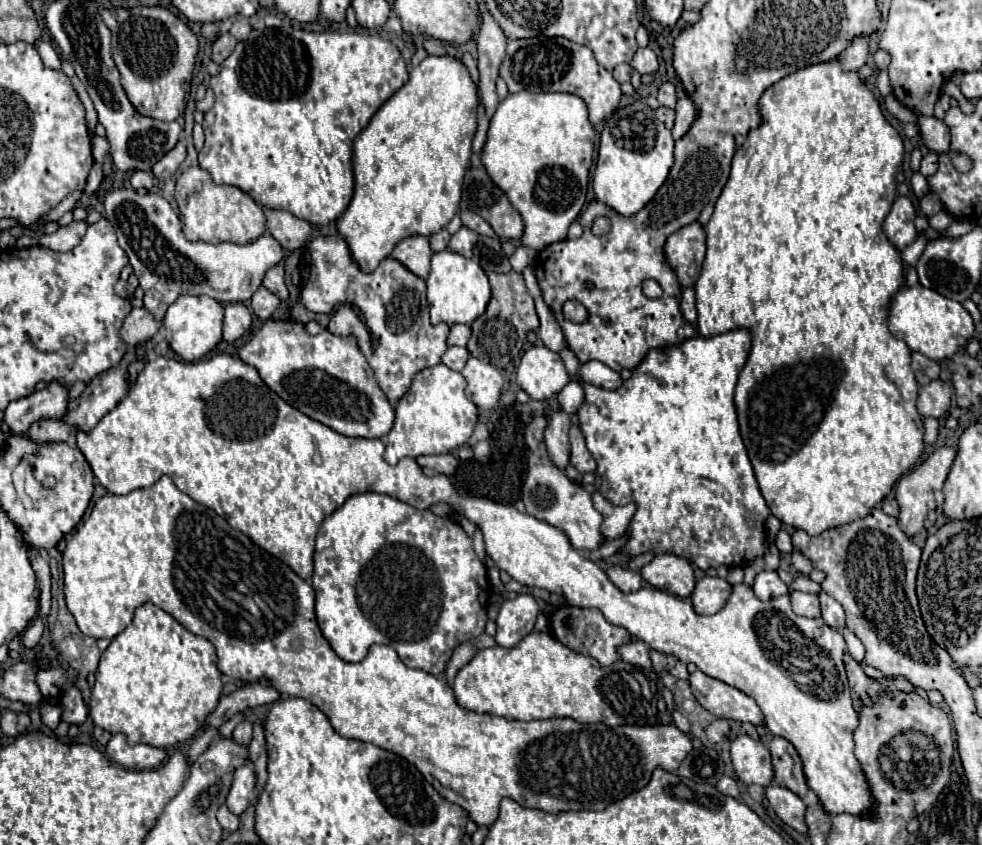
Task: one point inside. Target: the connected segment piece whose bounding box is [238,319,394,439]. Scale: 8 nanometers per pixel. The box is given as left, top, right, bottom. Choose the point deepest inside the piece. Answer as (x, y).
(326, 377)

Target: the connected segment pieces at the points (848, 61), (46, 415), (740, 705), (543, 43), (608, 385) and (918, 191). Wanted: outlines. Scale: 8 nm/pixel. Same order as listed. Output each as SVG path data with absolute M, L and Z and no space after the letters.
M858 37L854 39L854 43L844 51L840 65L844 71L858 71L868 57L868 39L866 37Z
M50 383L48 389L36 391L28 397L10 401L4 411L4 425L14 435L24 435L28 427L42 419L60 419L66 411L68 391L58 383Z
M702 671L690 673L688 681L698 703L712 715L732 721L748 721L752 725L760 725L764 721L758 703L752 697L738 691L736 687L712 679Z
M530 37L508 41L506 55L500 65L500 77L506 81L510 93L518 91L564 91L584 99L590 111L590 123L597 125L609 119L619 107L620 83L594 59L592 51L584 45L572 43L564 37Z
M588 361L580 365L578 371L578 381L582 383L590 383L602 389L618 389L622 385L622 379L616 371L610 371L610 367L606 367L604 363L598 361Z
M920 172L912 174L910 183L913 194L918 198L921 198L926 193L927 180Z

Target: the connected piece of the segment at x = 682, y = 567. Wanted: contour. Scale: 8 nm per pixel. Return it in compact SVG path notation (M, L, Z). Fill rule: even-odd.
M672 553L656 555L648 565L640 569L640 577L652 587L678 597L690 597L696 583L692 565L686 559Z

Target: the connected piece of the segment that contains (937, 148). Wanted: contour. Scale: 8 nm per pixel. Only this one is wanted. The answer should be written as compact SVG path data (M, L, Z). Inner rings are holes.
M918 117L920 123L920 135L924 145L938 155L950 153L950 133L944 121L938 121L936 117Z

